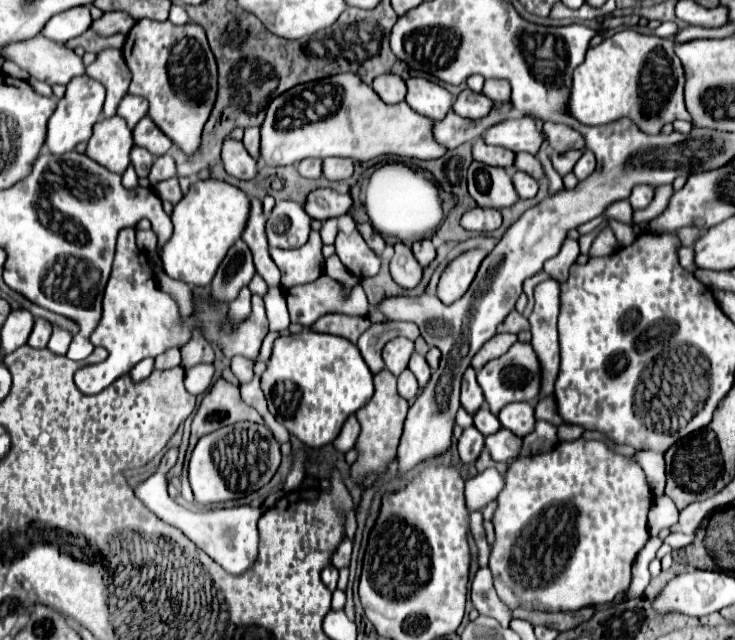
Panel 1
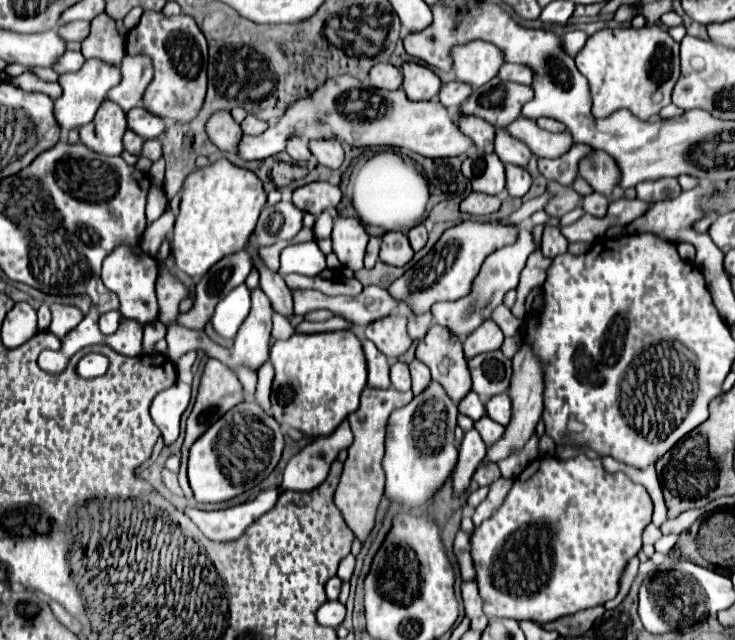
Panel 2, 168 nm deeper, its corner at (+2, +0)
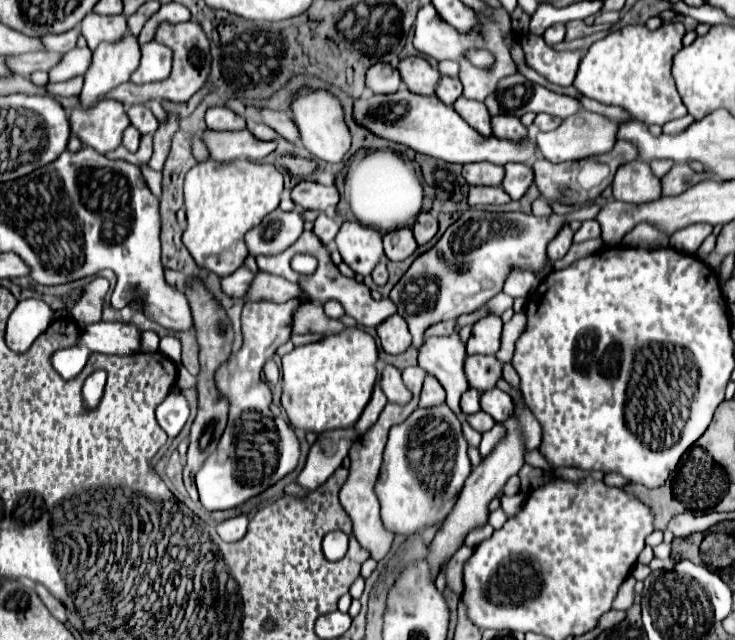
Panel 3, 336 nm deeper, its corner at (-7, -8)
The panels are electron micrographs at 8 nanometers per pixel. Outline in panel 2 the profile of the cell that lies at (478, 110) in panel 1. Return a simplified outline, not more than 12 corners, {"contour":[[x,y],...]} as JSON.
{"contour":[[442,84],[438,100],[452,112],[470,96],[468,84]]}

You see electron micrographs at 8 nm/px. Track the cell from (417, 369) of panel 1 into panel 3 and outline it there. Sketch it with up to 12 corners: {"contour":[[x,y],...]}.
{"contour":[[425,376],[419,406],[445,402],[439,380]]}

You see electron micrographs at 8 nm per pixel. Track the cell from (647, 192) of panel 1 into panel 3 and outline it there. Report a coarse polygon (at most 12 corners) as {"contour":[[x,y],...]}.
{"contour":[[675,164],[661,178],[661,196],[679,196],[711,178]]}

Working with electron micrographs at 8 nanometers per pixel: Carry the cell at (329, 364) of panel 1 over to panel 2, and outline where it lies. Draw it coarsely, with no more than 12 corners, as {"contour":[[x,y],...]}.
{"contour":[[352,330],[276,340],[276,422],[328,436],[366,386]]}

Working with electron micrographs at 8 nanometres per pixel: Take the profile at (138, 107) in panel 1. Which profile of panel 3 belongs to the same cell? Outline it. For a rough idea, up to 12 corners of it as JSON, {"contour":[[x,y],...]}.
{"contour":[[147,42],[133,84],[161,82],[171,72],[171,50]]}

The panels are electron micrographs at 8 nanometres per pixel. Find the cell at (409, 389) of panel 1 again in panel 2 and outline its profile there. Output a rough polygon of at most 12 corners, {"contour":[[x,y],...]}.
{"contour":[[408,364],[390,366],[392,386],[400,392],[410,390]]}

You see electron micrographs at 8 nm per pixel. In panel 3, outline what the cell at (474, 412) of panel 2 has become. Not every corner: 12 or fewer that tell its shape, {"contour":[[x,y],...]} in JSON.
{"contour":[[475,388],[463,394],[463,414],[481,412],[479,394]]}

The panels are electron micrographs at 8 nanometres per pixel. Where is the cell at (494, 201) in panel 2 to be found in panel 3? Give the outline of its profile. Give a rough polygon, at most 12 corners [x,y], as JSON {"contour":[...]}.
{"contour":[[475,188],[467,196],[469,206],[507,204],[503,188]]}

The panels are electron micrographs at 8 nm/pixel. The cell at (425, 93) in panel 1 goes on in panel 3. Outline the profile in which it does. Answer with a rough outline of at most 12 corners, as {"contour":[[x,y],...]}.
{"contour":[[405,58],[399,72],[407,88],[433,96],[441,80],[425,58]]}

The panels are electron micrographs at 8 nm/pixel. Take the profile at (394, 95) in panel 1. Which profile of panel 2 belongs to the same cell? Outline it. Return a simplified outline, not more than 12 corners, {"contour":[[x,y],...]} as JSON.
{"contour":[[374,64],[368,74],[374,88],[396,90],[402,74],[392,64]]}

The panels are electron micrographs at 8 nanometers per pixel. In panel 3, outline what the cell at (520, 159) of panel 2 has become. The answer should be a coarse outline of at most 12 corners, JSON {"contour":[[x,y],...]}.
{"contour":[[497,116],[491,120],[493,136],[523,142],[527,128],[519,118]]}

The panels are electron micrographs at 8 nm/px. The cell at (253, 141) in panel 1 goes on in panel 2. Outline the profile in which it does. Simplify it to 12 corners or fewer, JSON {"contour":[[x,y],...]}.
{"contour":[[256,116],[242,120],[244,134],[260,134],[268,128],[268,122]]}

